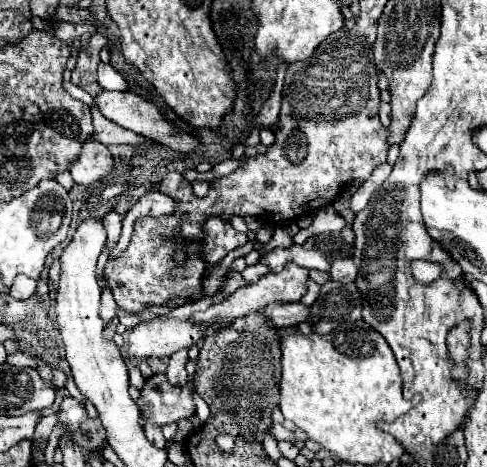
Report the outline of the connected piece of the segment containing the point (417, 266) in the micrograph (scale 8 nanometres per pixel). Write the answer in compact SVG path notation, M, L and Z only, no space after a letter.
M417 259L417 261L411 263L411 273L413 273L413 279L417 283L429 285L435 279L439 279L441 275L445 275L445 267L441 263L429 263L429 261Z

